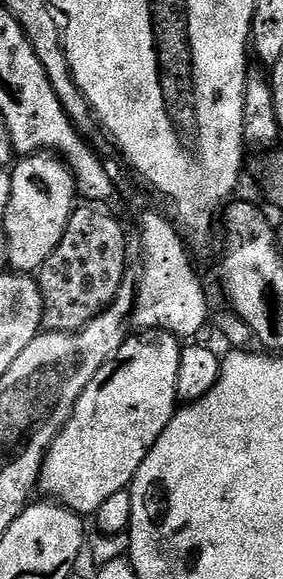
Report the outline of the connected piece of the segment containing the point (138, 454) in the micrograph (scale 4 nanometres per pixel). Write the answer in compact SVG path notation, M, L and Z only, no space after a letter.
M141 330L139 335L140 339L128 338L116 356L98 369L94 381L86 385L74 413L50 445L40 470L39 490L44 490L49 500L69 507L81 517L95 516L99 507L106 505L114 493L131 488L132 478L138 473L142 461L146 461L150 449L154 449L158 437L162 437L162 429L170 425L178 410L176 390L181 340L161 330Z

